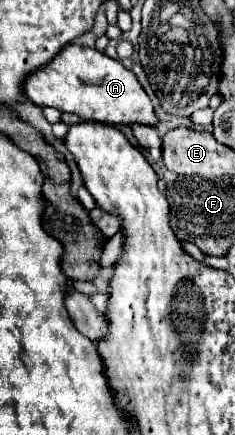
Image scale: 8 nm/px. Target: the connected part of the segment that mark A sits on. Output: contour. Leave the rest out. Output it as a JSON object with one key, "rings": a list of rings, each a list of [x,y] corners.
{"rings":[[[65,47],[65,51],[57,55],[55,63],[49,63],[49,67],[43,67],[41,71],[35,71],[33,75],[29,75],[29,79],[25,79],[25,93],[27,99],[39,107],[55,107],[61,113],[75,113],[85,121],[111,125],[139,123],[151,127],[159,121],[153,111],[153,103],[143,91],[135,73],[123,67],[121,61],[111,59],[91,47]]]}

